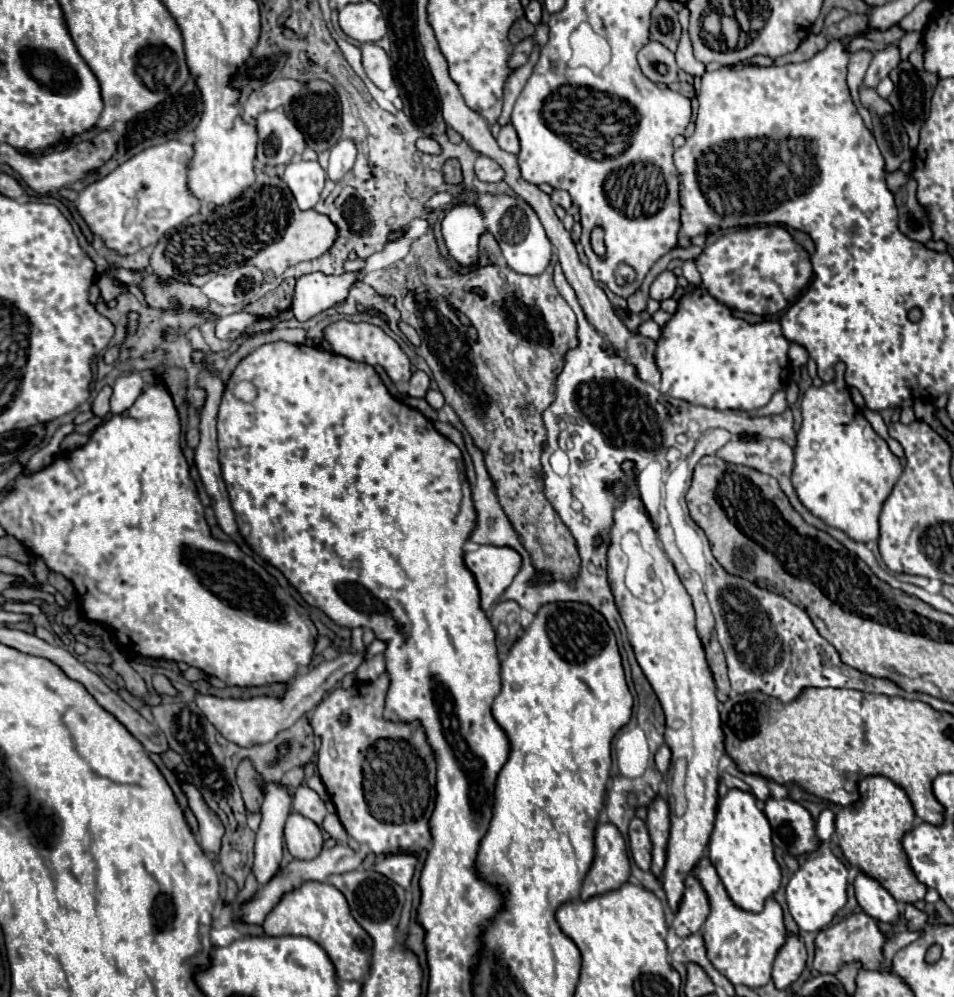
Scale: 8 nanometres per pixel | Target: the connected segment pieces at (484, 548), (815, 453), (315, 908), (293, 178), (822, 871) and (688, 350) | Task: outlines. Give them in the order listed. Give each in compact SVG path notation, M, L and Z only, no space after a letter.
M480 545L476 551L464 555L466 569L474 575L480 591L480 607L488 611L512 583L520 569L520 555L510 547Z
M838 363L835 366L835 380L824 383L820 387L814 387L814 385L808 387L802 397L802 427L798 431L798 443L794 447L796 465L792 471L792 483L800 501L816 517L820 517L826 525L844 531L854 541L866 543L866 541L878 539L880 535L878 517L884 501L888 499L892 487L896 485L902 473L902 463L890 451L888 443L872 429L863 411L852 403L852 397L844 379L845 370L845 364Z
M308 881L302 887L286 893L268 913L262 927L266 935L302 935L316 941L328 953L338 981L362 981L370 969L370 937L352 917L346 897L330 883Z
M294 161L286 165L284 183L290 187L300 209L312 209L324 189L326 171L318 161Z
M830 843L810 853L804 865L792 875L786 885L786 901L790 915L798 923L800 931L820 931L824 929L834 915L846 905L846 889L848 889L848 869L846 865L832 853Z
M690 287L690 293L684 299L680 299L676 315L672 315L672 319L662 327L662 339L658 339L656 351L656 365L662 373L660 393L664 395L720 411L752 411L764 407L778 389L786 387L788 341L780 331L780 323L766 321L750 325L742 319L736 319L726 305L712 299L704 289Z

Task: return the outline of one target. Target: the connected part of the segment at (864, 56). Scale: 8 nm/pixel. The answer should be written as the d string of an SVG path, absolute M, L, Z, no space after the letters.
M862 49L862 51L856 51L854 55L850 55L850 63L848 63L848 87L850 87L850 91L852 91L852 99L854 99L856 107L858 107L858 111L860 111L862 117L866 119L864 120L865 125L870 130L873 130L872 121L868 120L868 111L860 105L860 99L858 99L858 87L862 85L864 73L866 73L866 69L868 69L872 57L874 57L872 51Z

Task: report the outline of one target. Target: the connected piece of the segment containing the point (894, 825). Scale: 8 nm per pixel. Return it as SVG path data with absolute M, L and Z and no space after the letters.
M864 777L858 783L860 799L836 813L836 839L852 867L880 881L880 885L900 903L924 899L928 887L916 879L902 847L902 837L914 829L914 809L906 793L886 777Z

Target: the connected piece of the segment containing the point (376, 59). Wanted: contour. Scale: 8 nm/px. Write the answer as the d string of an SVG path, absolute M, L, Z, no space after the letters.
M362 43L360 49L362 49L362 65L370 81L382 91L388 89L394 83L394 77L392 77L392 63L386 51L376 43Z

